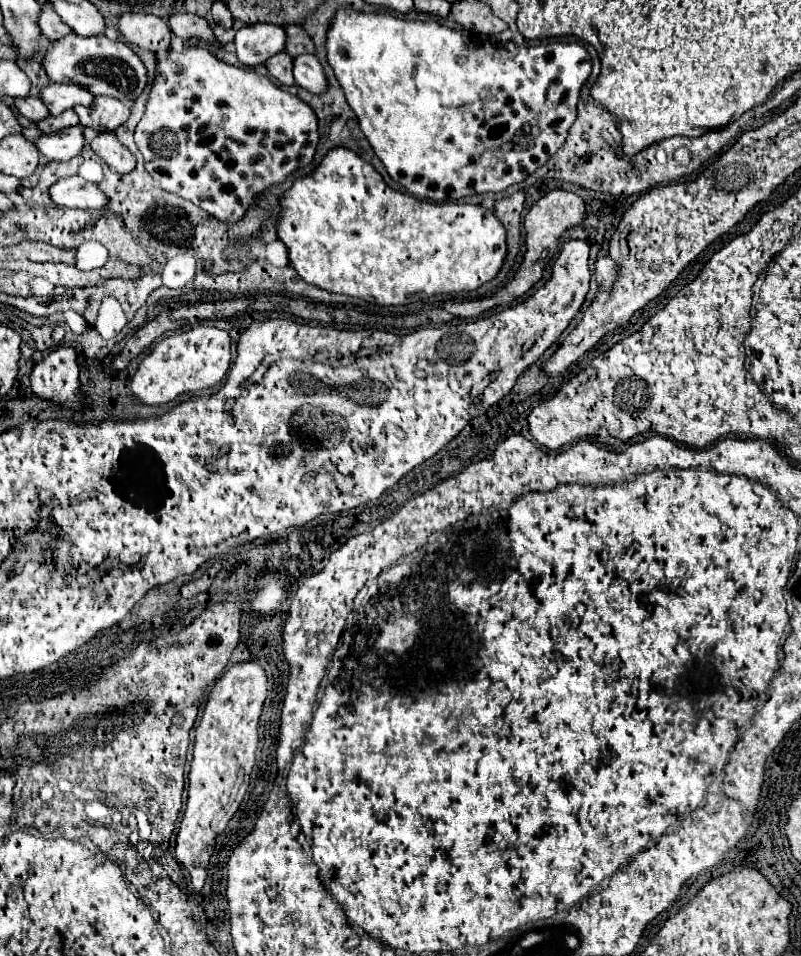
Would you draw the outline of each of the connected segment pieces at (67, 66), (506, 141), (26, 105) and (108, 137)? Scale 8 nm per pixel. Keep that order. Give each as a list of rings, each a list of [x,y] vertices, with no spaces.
[[[66,35],[66,39],[58,39],[50,45],[42,65],[54,83],[76,83],[86,87],[94,95],[108,95],[126,103],[134,103],[148,87],[148,71],[140,57],[126,43],[112,41],[104,35]]]
[[[352,9],[338,11],[332,21],[332,29],[328,31],[326,47],[328,47],[328,63],[332,65],[336,79],[340,81],[344,89],[346,101],[356,113],[362,133],[370,141],[374,153],[380,157],[390,177],[396,183],[400,183],[404,189],[408,189],[412,195],[430,199],[436,203],[452,203],[456,199],[470,197],[476,193],[500,193],[506,187],[524,181],[536,169],[544,167],[550,161],[550,157],[564,145],[568,131],[576,119],[580,89],[592,71],[592,59],[588,51],[578,43],[548,43],[548,45],[536,45],[536,47],[518,47],[512,41],[502,43],[502,41],[496,41],[494,37],[474,35],[472,31],[464,31],[464,29],[454,31],[440,23],[406,21],[388,11],[384,13],[358,13]]]
[[[26,97],[26,99],[16,99],[16,109],[20,115],[24,115],[26,119],[38,123],[42,119],[46,119],[50,115],[46,103],[42,99],[34,99],[34,97]]]
[[[100,133],[92,141],[92,151],[102,157],[102,161],[112,167],[116,173],[130,173],[136,167],[136,159],[128,147],[124,147],[114,133]]]

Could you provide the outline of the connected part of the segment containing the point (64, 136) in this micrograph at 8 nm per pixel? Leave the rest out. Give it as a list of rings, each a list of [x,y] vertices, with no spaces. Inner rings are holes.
[[[76,125],[76,127],[68,127],[64,131],[58,131],[58,133],[42,135],[36,141],[36,147],[42,155],[48,157],[48,161],[70,161],[72,157],[80,155],[86,145],[82,131],[84,131],[84,127]]]

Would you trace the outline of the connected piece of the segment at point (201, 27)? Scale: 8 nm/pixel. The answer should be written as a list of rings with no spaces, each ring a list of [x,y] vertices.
[[[182,13],[182,15],[172,15],[168,19],[168,25],[172,29],[172,33],[184,41],[188,39],[200,39],[212,47],[222,47],[222,43],[214,37],[210,25],[206,23],[206,19],[190,15],[190,13]]]

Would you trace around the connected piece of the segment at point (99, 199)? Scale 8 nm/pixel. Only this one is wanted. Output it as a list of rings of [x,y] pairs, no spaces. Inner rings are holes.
[[[70,177],[58,181],[54,187],[50,187],[50,197],[58,205],[88,209],[88,211],[106,209],[110,205],[110,199],[98,189],[98,185],[86,183],[82,177]]]

